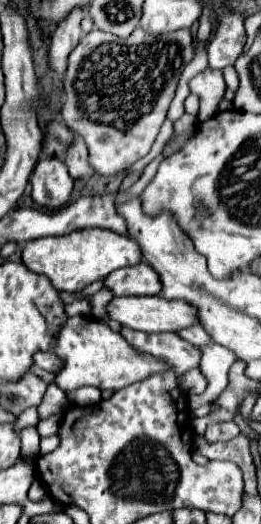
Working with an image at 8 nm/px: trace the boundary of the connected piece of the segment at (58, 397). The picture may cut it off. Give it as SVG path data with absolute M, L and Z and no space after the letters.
M50 384L48 390L46 390L46 396L44 396L44 400L42 400L42 404L38 406L38 410L40 410L40 418L38 418L38 420L46 420L46 418L50 418L52 414L64 412L66 406L68 406L66 394L64 394L56 384Z

